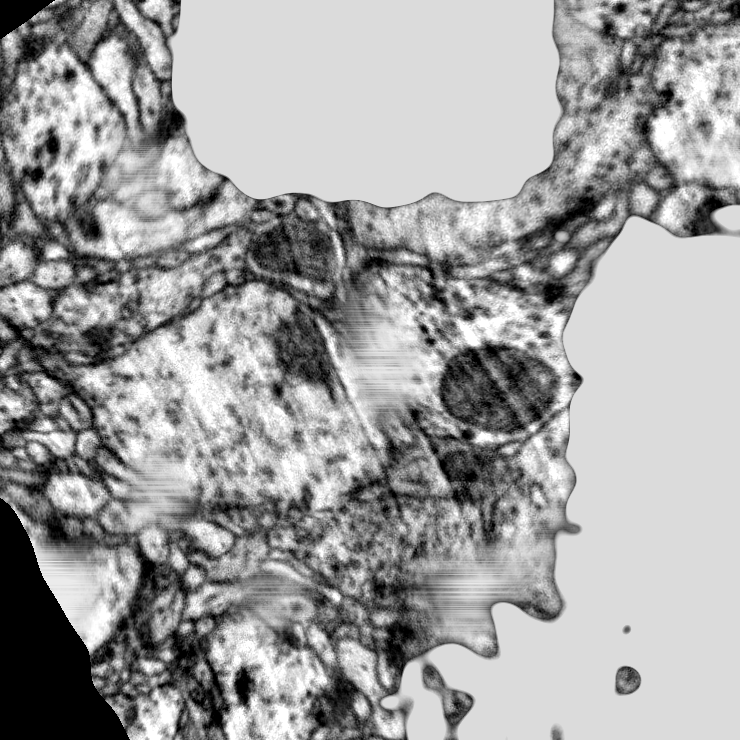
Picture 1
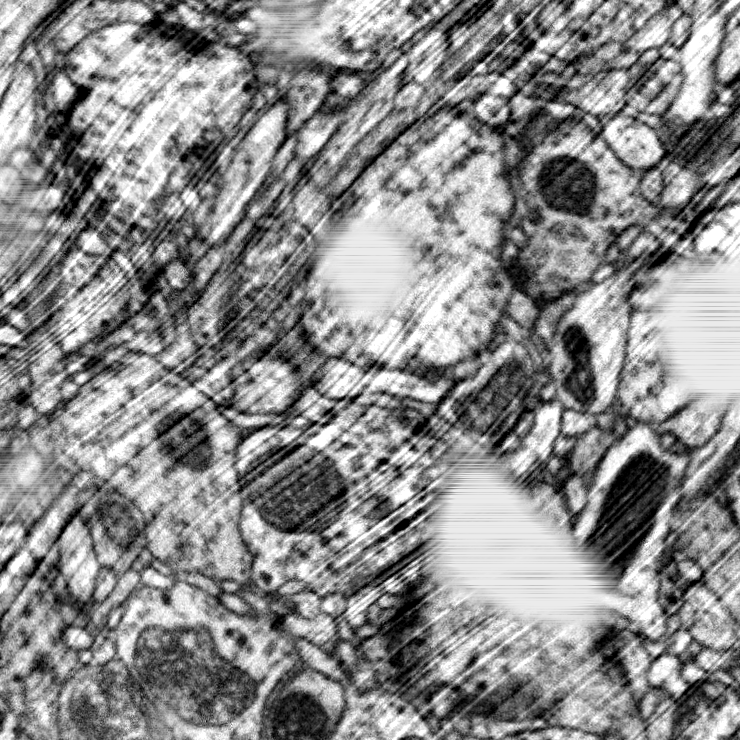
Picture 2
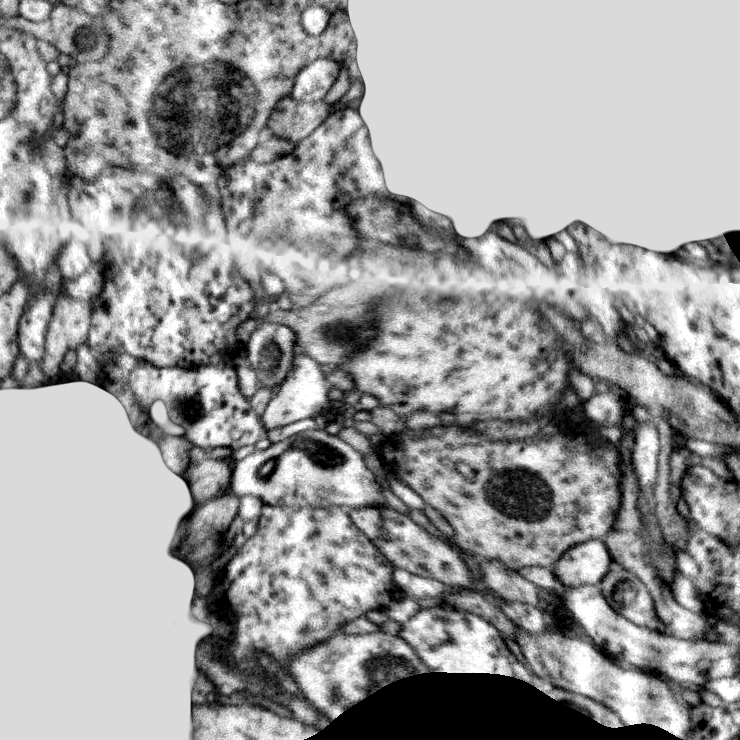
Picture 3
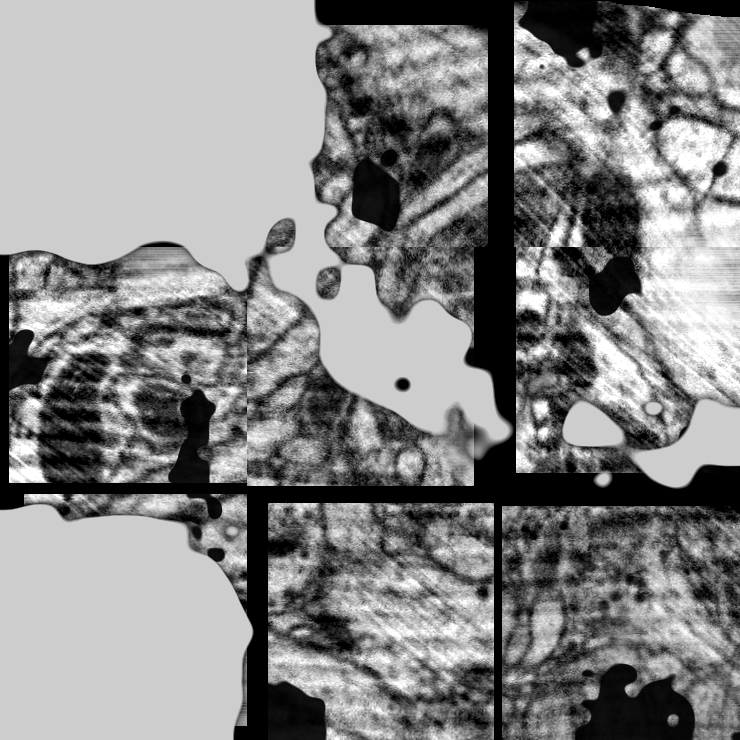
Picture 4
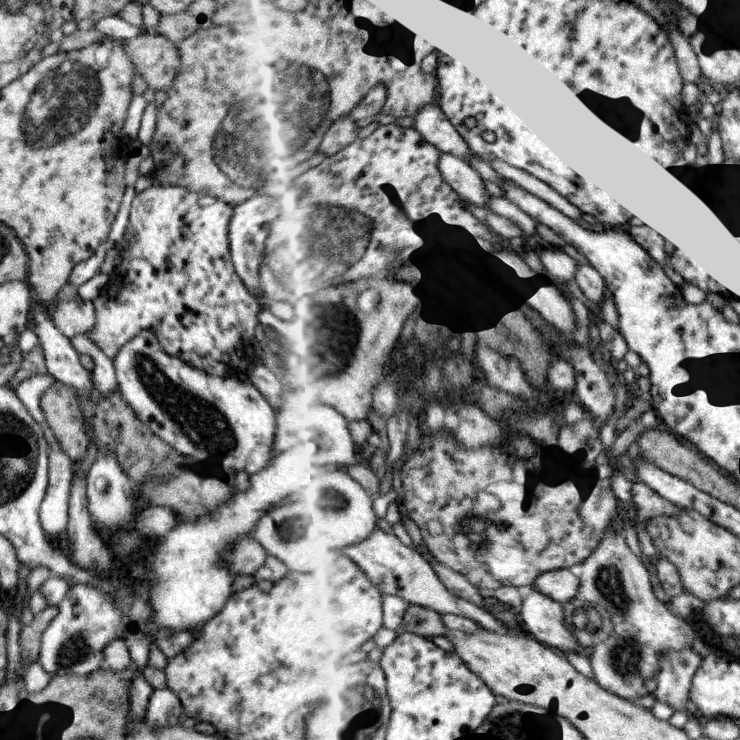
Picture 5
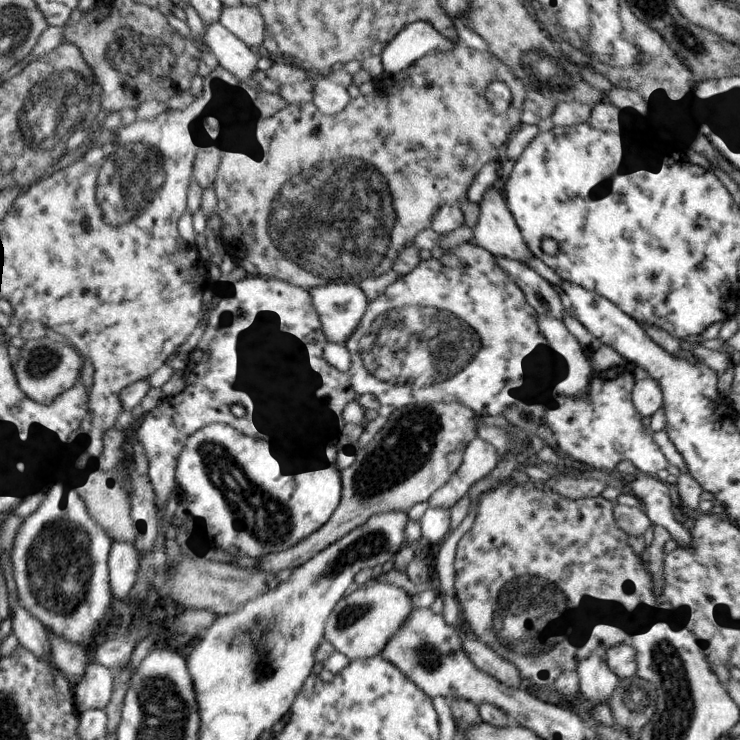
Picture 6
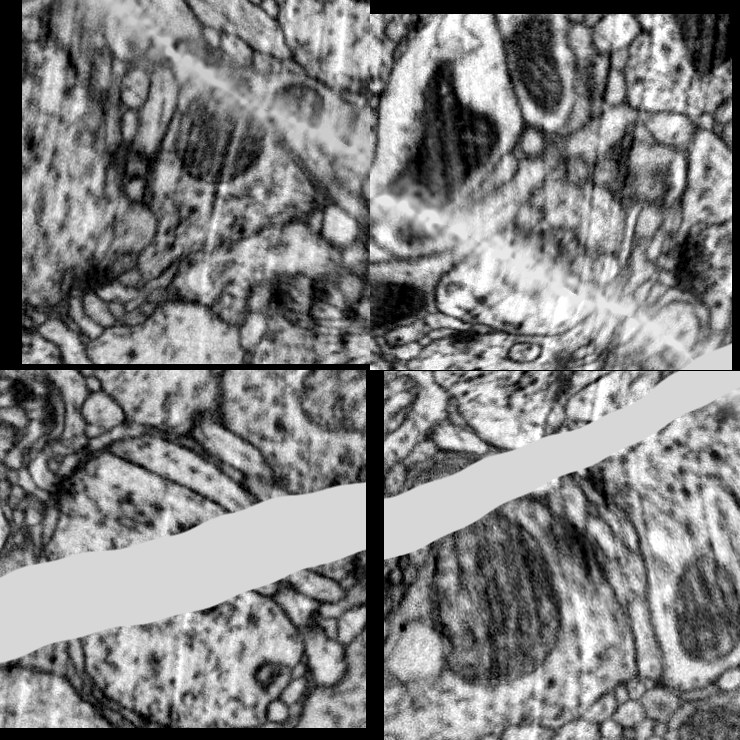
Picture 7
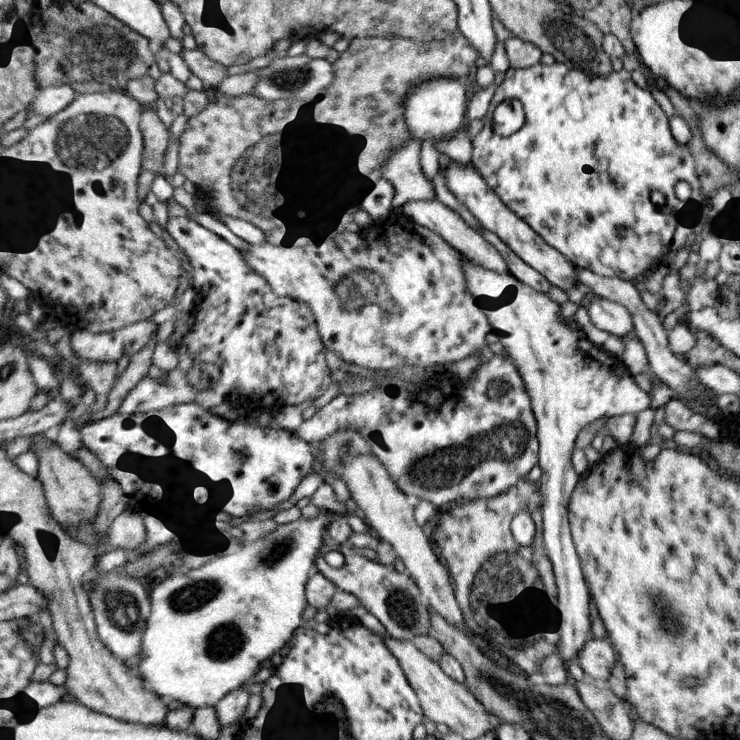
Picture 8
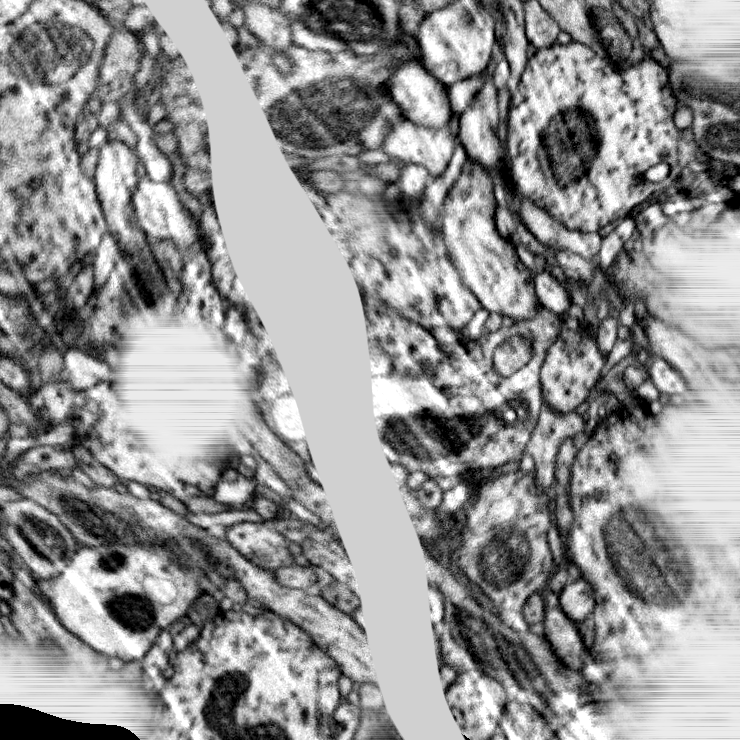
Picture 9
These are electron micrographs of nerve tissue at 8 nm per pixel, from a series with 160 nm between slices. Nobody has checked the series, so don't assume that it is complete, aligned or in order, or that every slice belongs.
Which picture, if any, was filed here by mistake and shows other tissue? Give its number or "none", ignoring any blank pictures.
4

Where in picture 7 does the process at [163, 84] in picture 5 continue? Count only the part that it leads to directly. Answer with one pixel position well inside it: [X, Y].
[646, 658]

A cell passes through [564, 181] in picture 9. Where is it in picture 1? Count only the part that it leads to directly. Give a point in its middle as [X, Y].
[270, 696]

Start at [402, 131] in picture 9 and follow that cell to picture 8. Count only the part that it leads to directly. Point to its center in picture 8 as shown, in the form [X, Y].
[430, 215]

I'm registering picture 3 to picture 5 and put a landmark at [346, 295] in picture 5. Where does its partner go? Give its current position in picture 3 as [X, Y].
[367, 300]

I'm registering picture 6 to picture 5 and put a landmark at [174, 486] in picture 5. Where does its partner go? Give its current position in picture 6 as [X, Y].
[241, 585]

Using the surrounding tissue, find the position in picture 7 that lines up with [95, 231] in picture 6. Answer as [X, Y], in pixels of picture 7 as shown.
[712, 513]

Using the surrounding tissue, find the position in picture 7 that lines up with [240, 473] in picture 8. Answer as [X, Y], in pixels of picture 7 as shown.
[493, 289]

